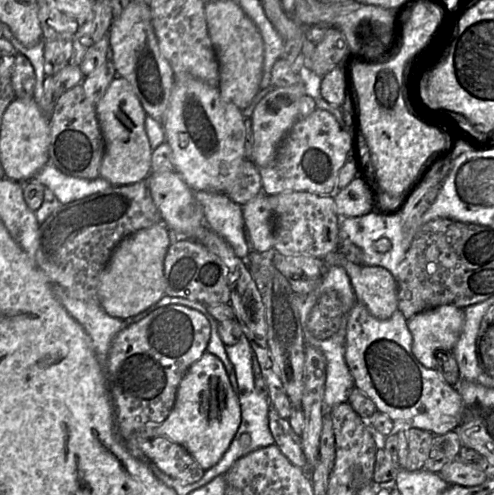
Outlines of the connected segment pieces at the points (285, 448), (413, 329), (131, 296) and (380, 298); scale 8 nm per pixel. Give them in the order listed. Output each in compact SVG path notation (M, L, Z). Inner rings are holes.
M271 404L268 411L268 427L281 453L294 466L309 474L309 467L301 446L301 436L293 431L289 421L281 418Z
M439 306L408 320L412 352L426 368L438 369L436 353L453 351L464 325L464 309Z
M163 222L125 237L116 246L98 286L98 302L107 314L122 319L133 317L165 295L164 259L169 246L169 229Z
M338 250L324 260L328 265L341 265L347 272L356 301L362 303L372 316L379 320L389 319L398 310L398 288L393 275L382 267L357 265L348 261Z

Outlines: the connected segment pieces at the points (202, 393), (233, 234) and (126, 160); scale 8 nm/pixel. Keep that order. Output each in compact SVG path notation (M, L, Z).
M205 351L183 375L175 403L165 421L156 428L144 428L141 438L158 436L183 446L205 471L213 467L229 448L240 425L240 404L221 360Z
M197 191L195 196L203 206L207 226L223 237L239 258L245 259L249 251L242 206L225 193Z
M116 76L112 80L105 94L96 104L96 113L105 144L100 176L115 187L146 179L151 173L152 154L145 130L147 115L125 79Z

